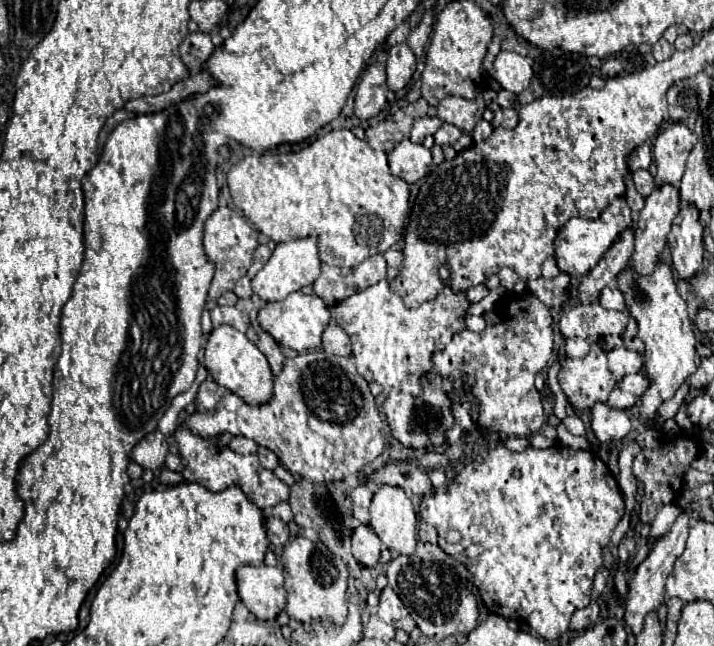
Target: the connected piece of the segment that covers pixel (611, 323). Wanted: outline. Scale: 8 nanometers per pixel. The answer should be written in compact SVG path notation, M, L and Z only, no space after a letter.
M598 302L578 304L566 310L558 322L564 338L588 338L588 336L606 336L622 334L628 324L628 314L620 310L606 310Z

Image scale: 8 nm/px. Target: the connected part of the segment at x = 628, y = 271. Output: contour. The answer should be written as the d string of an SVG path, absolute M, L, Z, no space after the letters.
M658 260L654 272L648 276L642 276L632 266L626 266L624 270L618 272L616 284L618 284L618 290L626 298L630 316L638 324L638 338L646 346L644 370L650 380L650 386L644 392L642 404L638 410L640 410L640 420L646 426L654 428L654 418L658 416L658 406L664 400L672 398L674 392L684 384L684 380L696 370L694 328L688 318L686 302L682 300L682 296L676 290L672 266L668 266L664 260Z

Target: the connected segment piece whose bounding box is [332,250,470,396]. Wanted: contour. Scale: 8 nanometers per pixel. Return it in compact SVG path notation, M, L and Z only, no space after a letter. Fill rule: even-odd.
M388 250L384 252L384 258L388 262L388 278L346 298L332 312L336 316L336 324L342 326L352 340L352 356L356 366L366 366L372 370L372 378L384 386L384 392L398 388L418 396L422 392L420 382L426 372L432 372L432 352L442 350L452 340L454 332L466 328L464 314L470 304L464 294L454 294L450 288L444 288L436 300L424 302L414 310L404 308L402 298L388 286L390 278L394 278L400 270L402 252Z

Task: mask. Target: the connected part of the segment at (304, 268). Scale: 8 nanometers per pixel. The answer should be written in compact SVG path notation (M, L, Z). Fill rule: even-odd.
M296 238L288 242L276 244L276 250L272 252L270 260L264 264L264 268L252 278L252 290L266 302L284 300L290 292L300 290L302 286L314 284L314 280L320 276L320 258L318 258L318 238Z

